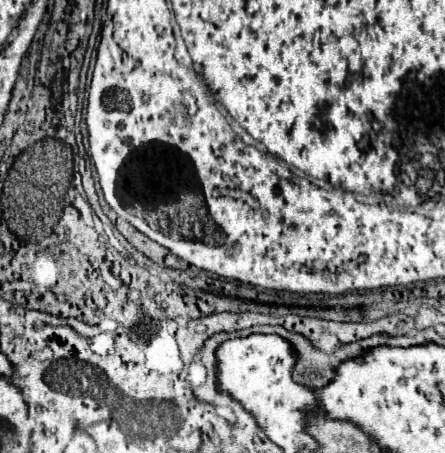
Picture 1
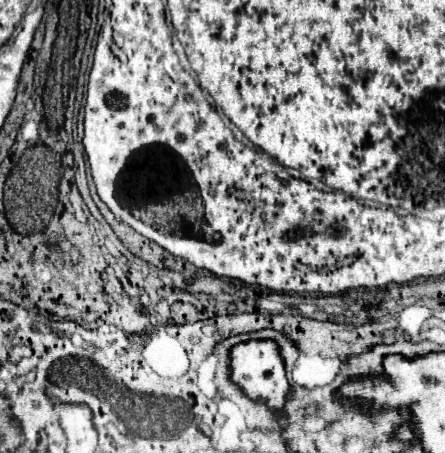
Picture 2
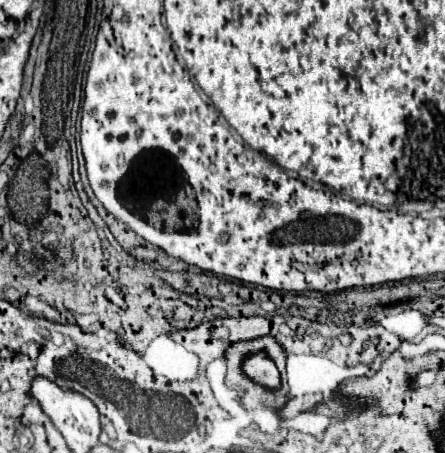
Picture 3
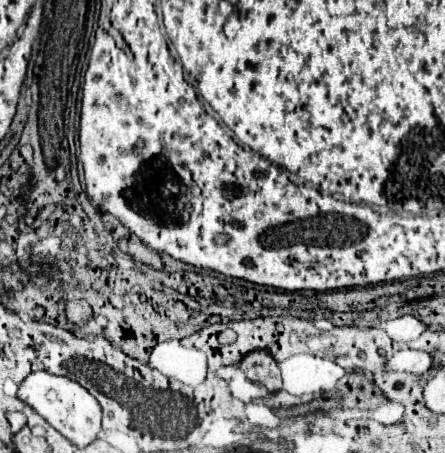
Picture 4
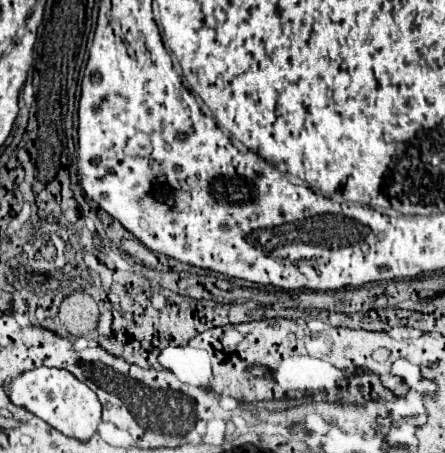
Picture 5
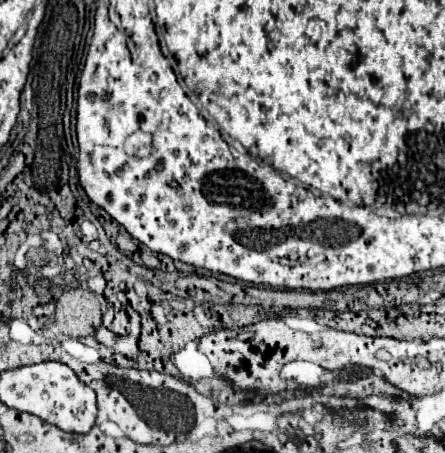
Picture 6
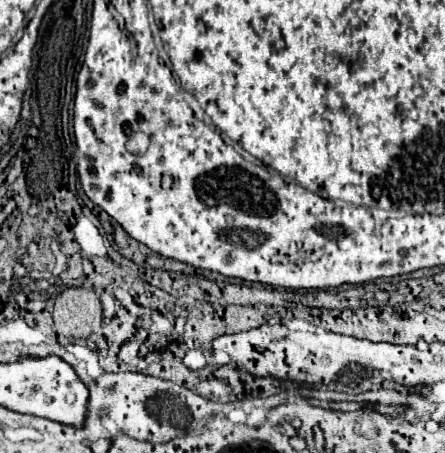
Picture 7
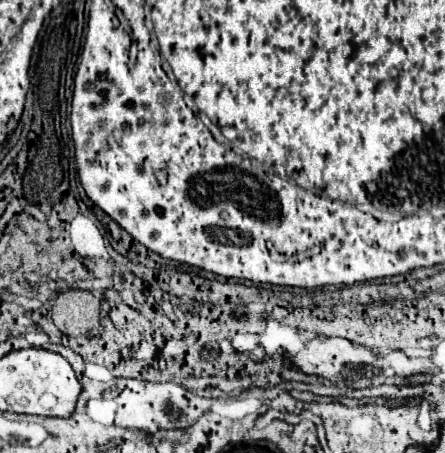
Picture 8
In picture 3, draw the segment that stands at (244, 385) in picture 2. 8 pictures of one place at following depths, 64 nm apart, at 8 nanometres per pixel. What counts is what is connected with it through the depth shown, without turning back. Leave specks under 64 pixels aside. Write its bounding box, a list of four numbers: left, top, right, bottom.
[242,352,280,390]

